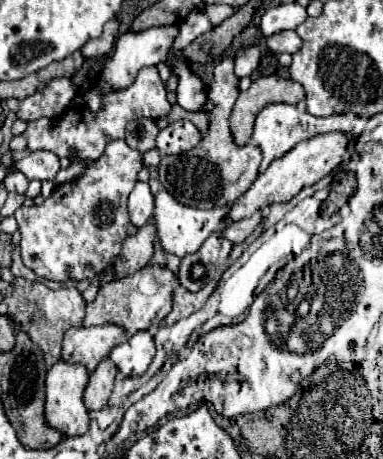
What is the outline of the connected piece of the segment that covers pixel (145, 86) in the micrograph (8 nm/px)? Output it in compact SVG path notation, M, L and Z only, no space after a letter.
M143 68L129 88L105 94L101 102L101 110L97 114L85 110L85 106L75 106L69 108L55 124L49 118L29 122L23 136L27 138L29 150L51 150L59 158L69 158L71 152L75 150L77 160L95 162L111 140L125 136L125 126L131 120L135 118L157 120L157 118L165 118L169 112L171 112L171 104L167 102L167 90L163 80L159 78L157 68Z

